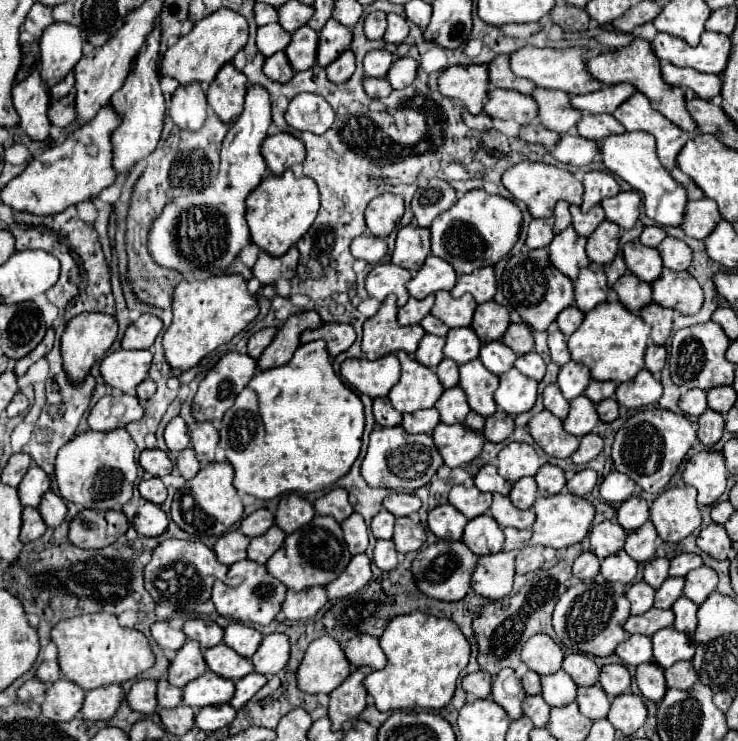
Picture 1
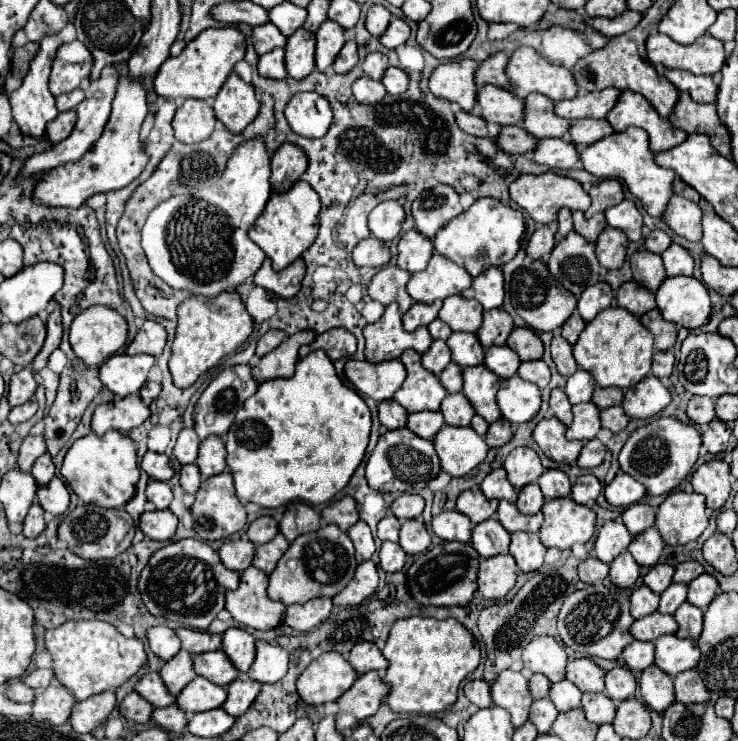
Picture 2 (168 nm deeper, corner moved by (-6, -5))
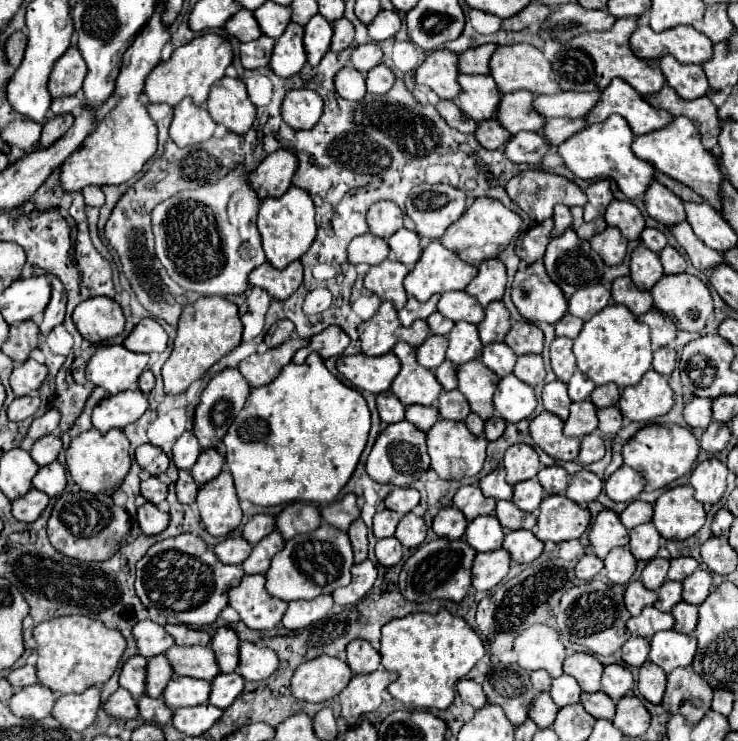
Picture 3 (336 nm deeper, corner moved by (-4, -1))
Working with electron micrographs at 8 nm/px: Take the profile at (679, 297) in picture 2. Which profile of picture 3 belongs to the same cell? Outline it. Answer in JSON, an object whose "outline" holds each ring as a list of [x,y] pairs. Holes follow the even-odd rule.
{"outline":[[[690,274],[662,276],[662,280],[658,280],[658,284],[654,284],[654,288],[650,288],[650,294],[654,298],[654,308],[664,312],[666,316],[670,316],[678,330],[702,332],[708,316],[714,312],[710,288],[700,278],[690,276]]]}

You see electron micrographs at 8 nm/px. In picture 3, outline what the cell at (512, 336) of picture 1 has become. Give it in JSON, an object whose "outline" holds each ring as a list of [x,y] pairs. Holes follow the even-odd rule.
{"outline":[[[514,322],[506,340],[504,340],[518,356],[522,354],[542,354],[544,334],[532,322]]]}

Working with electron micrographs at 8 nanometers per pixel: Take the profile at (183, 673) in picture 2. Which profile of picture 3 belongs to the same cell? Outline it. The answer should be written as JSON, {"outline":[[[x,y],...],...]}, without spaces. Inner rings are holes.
{"outline":[[[158,654],[158,656],[152,656],[148,660],[148,666],[146,666],[146,696],[150,698],[160,698],[168,680],[172,678],[172,668],[166,660],[166,656]]]}

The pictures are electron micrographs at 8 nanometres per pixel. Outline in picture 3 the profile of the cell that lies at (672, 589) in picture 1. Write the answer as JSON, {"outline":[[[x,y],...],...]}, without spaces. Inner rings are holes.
{"outline":[[[666,580],[660,588],[658,588],[658,600],[656,600],[656,608],[660,612],[670,612],[674,604],[678,604],[682,600],[682,582],[670,582]]]}

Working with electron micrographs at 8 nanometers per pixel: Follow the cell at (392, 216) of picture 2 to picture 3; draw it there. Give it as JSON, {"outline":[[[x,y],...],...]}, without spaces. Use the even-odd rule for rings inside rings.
{"outline":[[[376,202],[368,210],[368,228],[374,236],[388,240],[402,224],[402,210],[394,202]]]}

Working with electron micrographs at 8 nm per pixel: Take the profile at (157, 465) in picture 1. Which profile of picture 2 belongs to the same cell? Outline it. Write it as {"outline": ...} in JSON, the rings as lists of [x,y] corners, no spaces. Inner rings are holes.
{"outline":[[[146,452],[142,458],[140,468],[154,480],[168,482],[174,476],[174,468],[170,464],[170,456],[166,454],[156,454],[156,452]]]}

